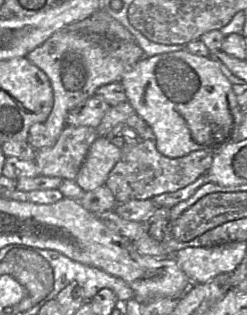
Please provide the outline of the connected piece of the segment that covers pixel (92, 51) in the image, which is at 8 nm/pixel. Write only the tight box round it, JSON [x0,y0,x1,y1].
[26,16,145,149]

